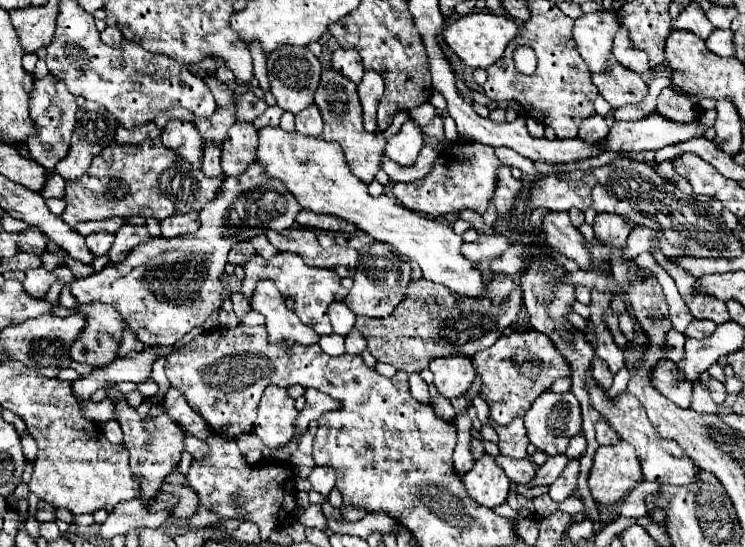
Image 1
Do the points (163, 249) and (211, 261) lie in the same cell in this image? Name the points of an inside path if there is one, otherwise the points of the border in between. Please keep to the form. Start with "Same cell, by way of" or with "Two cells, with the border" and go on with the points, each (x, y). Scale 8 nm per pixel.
Same cell, by way of (187, 253)

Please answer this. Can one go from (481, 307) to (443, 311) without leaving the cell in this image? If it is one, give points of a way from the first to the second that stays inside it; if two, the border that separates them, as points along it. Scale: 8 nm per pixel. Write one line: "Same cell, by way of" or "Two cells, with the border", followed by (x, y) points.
Same cell, by way of (461, 305)

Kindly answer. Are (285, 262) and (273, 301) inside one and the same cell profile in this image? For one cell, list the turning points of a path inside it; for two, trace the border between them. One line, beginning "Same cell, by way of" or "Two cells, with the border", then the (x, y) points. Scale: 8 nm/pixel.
Two cells, with the border (249, 300), (253, 290), (257, 287), (258, 281), (264, 279), (272, 280), (286, 299)

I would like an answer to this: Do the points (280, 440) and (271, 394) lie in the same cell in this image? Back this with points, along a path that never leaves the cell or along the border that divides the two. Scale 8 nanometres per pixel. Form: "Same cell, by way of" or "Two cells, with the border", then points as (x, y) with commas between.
Same cell, by way of (272, 418)

